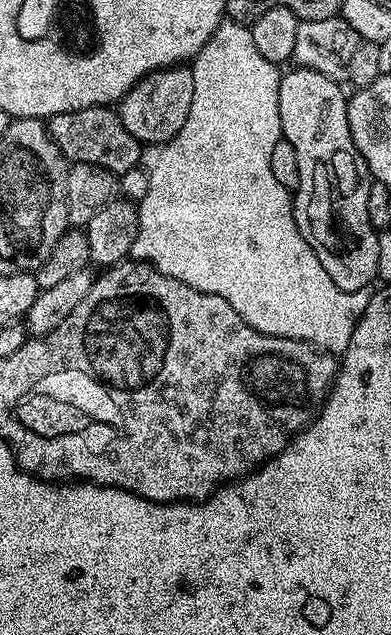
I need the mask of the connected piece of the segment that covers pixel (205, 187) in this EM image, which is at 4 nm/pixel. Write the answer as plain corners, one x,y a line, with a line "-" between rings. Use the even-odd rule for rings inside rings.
234,21
220,23
218,29
213,33
213,37
209,37
209,41
205,41
205,45
195,54
195,58
190,60
189,66
193,73
193,105
189,105
189,117
185,117
185,125
181,125
181,133
177,133
177,137
173,137
166,145
143,147
141,167
142,170
147,170
147,192
144,193
143,200
138,200
137,203
139,228
137,237
133,241
131,255
136,260
151,264
161,273
165,273
193,289
213,293
217,297
229,301
229,305
235,303
235,299
243,299
243,295
247,295
247,307
255,307
255,311
263,311
263,307
267,307
267,311
279,311
279,315
275,315
275,323
267,323
267,327
275,327
275,331
279,331
277,337
287,337
287,331
291,331
291,339
296,339
298,335
323,335
323,331
319,331
319,327
315,327
315,319
311,319
311,323
307,323
307,303
311,303
311,307
315,307
315,295
323,295
323,291
331,291
333,283
327,283
327,279
323,279
323,275
319,275
319,267
315,267
317,257
313,253
313,249
309,249
309,245
305,241
305,237
301,237
297,225
291,227
292,221
295,220
292,192
287,191
285,185
281,185
281,181
277,181
277,177
273,177
273,169
269,169
269,157
273,153
273,145
277,145
277,141
283,138
281,115
279,109
267,107
267,103
253,103
253,89
243,87
243,31
247,27
248,24
-
259,183
263,183
263,195
255,195
255,191
259,191
-
227,211
231,211
231,215
235,215
235,219
239,219
239,215
243,215
243,211
247,211
247,239
243,239
243,223
239,223
239,235
235,235
235,223
223,223
223,215
227,215

